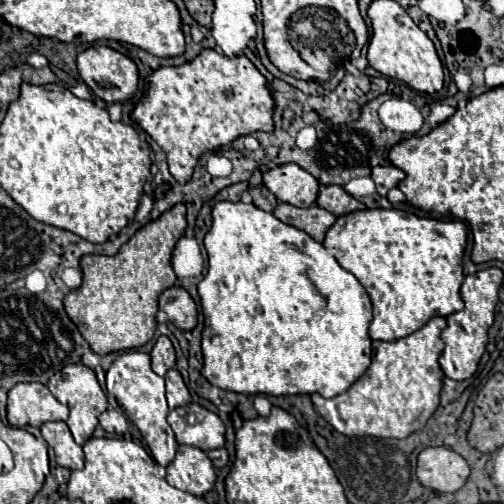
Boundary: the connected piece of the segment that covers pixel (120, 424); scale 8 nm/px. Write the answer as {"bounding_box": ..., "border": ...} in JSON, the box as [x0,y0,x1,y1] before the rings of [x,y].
{"bounding_box":[100,408,128,436],"border":[[[108,408],[106,412],[102,412],[100,426],[108,434],[114,434],[114,436],[124,436],[128,432],[128,420],[126,420],[124,412],[118,412],[118,410],[112,410],[112,408]]]}

